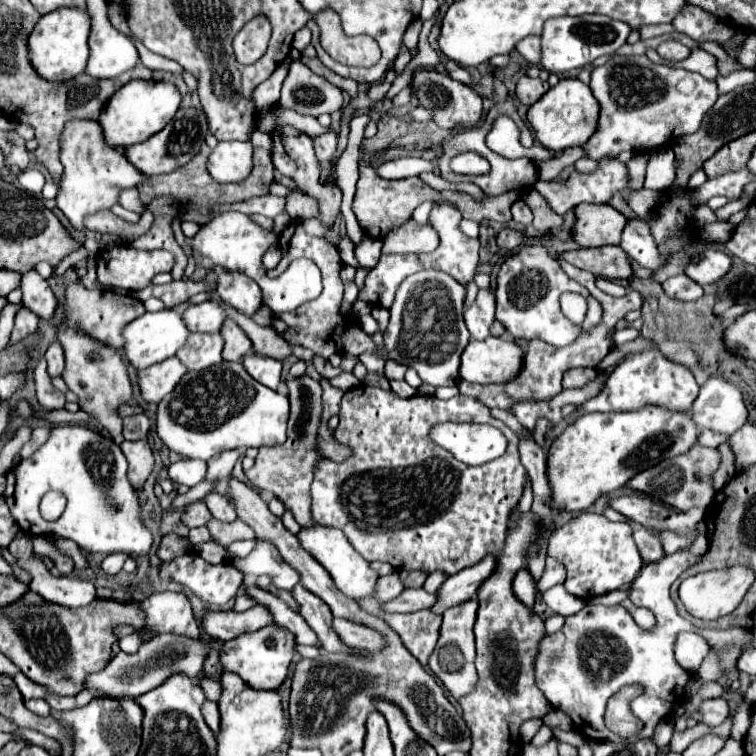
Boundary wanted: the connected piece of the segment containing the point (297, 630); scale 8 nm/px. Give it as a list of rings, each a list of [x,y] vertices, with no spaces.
[[[249,586],[247,588],[247,594],[251,598],[255,598],[257,604],[267,606],[267,610],[273,614],[275,622],[279,626],[287,628],[295,636],[295,642],[297,644],[309,644],[309,646],[315,646],[315,648],[321,650],[321,642],[319,642],[317,634],[309,628],[309,624],[297,612],[293,612],[285,602],[281,602],[275,594],[271,594],[267,590],[261,590],[257,586]]]

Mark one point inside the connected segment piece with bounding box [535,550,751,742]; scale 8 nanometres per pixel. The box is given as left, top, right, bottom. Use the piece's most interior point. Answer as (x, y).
(600, 649)

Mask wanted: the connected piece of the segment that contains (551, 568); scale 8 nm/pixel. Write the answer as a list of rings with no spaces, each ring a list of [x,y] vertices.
[[[547,558],[545,560],[545,572],[543,572],[541,580],[537,582],[537,588],[541,592],[545,592],[551,586],[557,586],[557,584],[563,584],[563,582],[565,582],[565,568],[559,562],[553,562],[553,558]]]

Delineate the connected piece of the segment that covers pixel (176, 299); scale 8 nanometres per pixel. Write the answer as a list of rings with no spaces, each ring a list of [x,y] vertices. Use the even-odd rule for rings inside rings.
[[[179,280],[179,282],[171,282],[171,284],[151,284],[143,290],[133,292],[133,296],[137,296],[139,300],[147,300],[149,296],[155,296],[159,300],[165,302],[167,308],[175,308],[177,304],[183,304],[189,300],[189,296],[197,294],[197,292],[205,292],[203,282],[191,282],[191,280]]]

